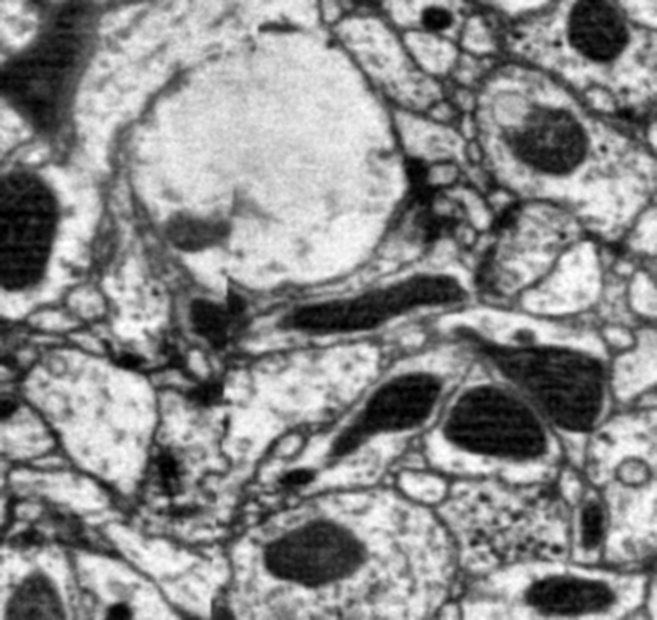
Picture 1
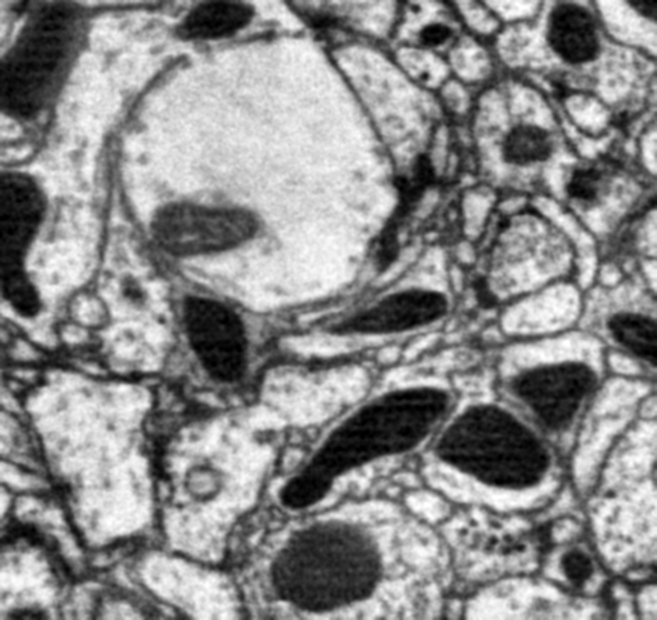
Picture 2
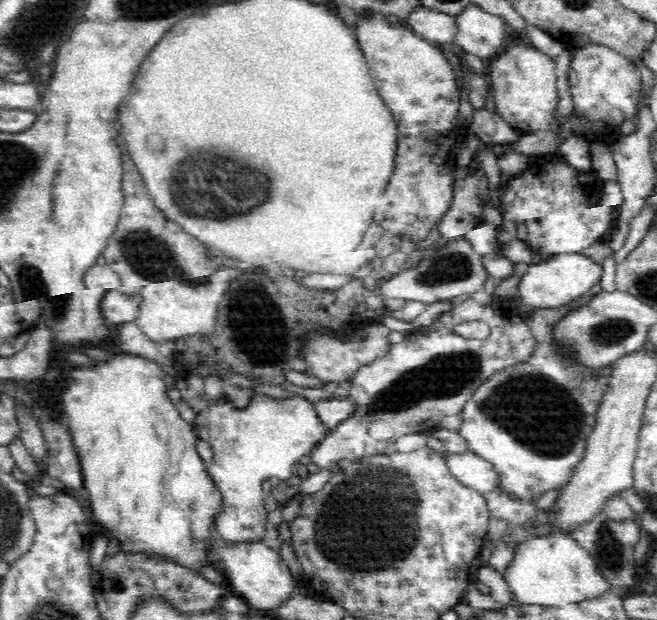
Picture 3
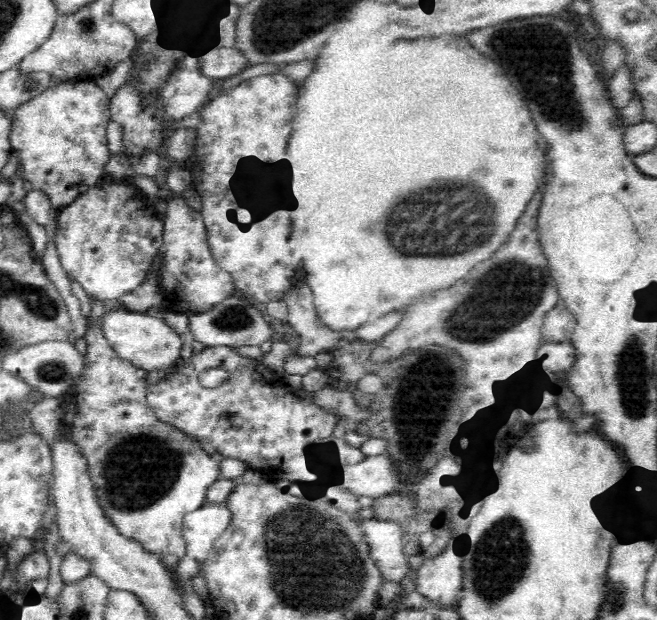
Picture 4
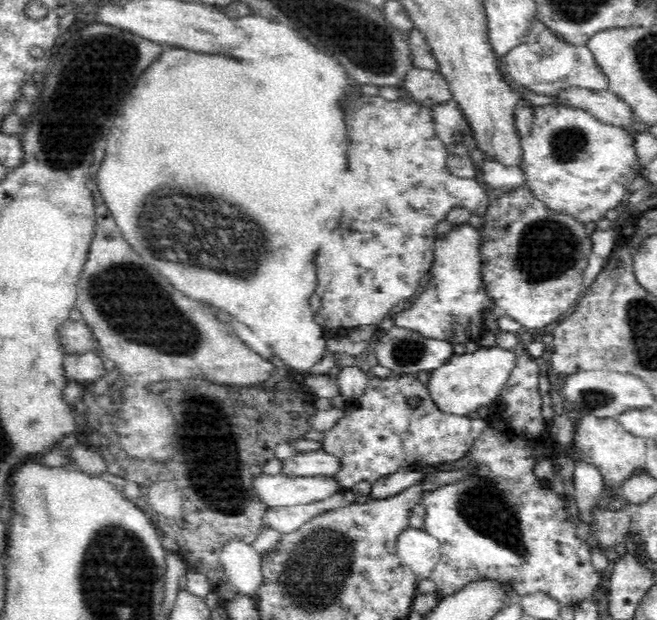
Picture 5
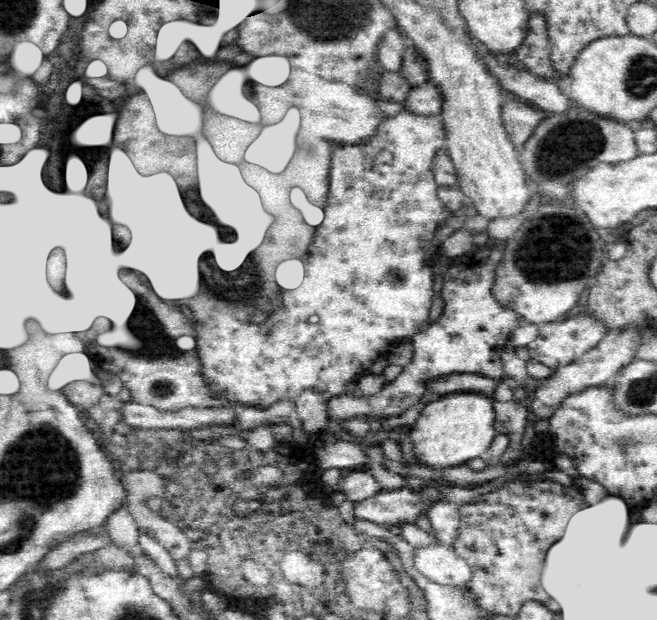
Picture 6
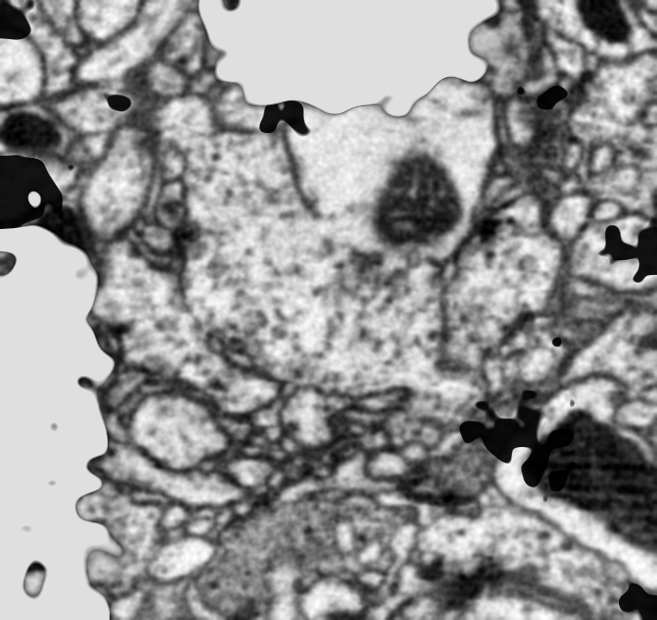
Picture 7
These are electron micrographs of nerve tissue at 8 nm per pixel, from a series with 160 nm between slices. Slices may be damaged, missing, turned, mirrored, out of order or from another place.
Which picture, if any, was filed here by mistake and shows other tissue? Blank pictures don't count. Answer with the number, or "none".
none

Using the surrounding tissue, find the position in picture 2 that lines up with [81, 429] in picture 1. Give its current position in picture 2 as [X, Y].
[73, 427]

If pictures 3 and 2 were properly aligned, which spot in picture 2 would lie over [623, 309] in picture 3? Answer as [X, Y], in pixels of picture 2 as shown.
[592, 353]

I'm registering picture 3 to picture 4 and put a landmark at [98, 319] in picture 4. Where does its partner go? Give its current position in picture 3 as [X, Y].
[589, 275]

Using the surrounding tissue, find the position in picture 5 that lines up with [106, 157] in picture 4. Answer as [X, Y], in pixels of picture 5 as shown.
[531, 181]

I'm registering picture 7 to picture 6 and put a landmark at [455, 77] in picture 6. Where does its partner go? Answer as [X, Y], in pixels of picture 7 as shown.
[156, 61]

